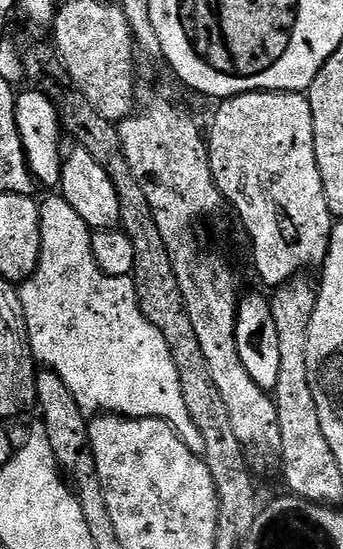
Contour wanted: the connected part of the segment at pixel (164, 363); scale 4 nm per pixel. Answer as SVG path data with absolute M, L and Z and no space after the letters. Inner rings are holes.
M55 196L39 202L40 230L42 231L40 262L36 268L36 274L29 281L23 282L18 289L20 302L24 308L24 318L33 357L45 370L60 376L62 383L66 383L66 387L70 387L70 391L76 396L76 401L85 414L100 415L105 413L122 417L161 417L177 431L191 430L192 420L188 418L186 399L182 399L182 383L178 383L178 367L174 367L174 359L170 355L170 347L166 347L166 339L162 339L162 331L158 331L158 327L154 327L154 323L150 323L150 319L146 319L146 315L140 310L140 304L136 298L136 284L132 282L131 276L107 277L102 272L92 254L93 230L88 228L82 215L78 215L78 211L74 211L74 207L70 207L70 203L66 203L64 196Z

